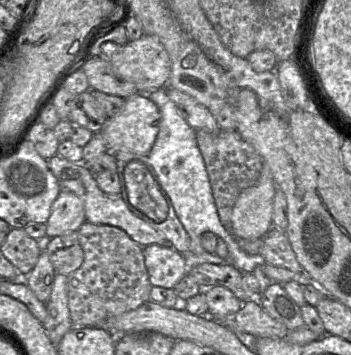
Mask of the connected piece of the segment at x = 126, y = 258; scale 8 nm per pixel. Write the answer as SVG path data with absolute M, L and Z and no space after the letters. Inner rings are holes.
M85 221L77 231L84 252L80 268L67 276L68 308L73 327L99 327L107 318L137 309L150 300L150 284L143 249L122 229Z

